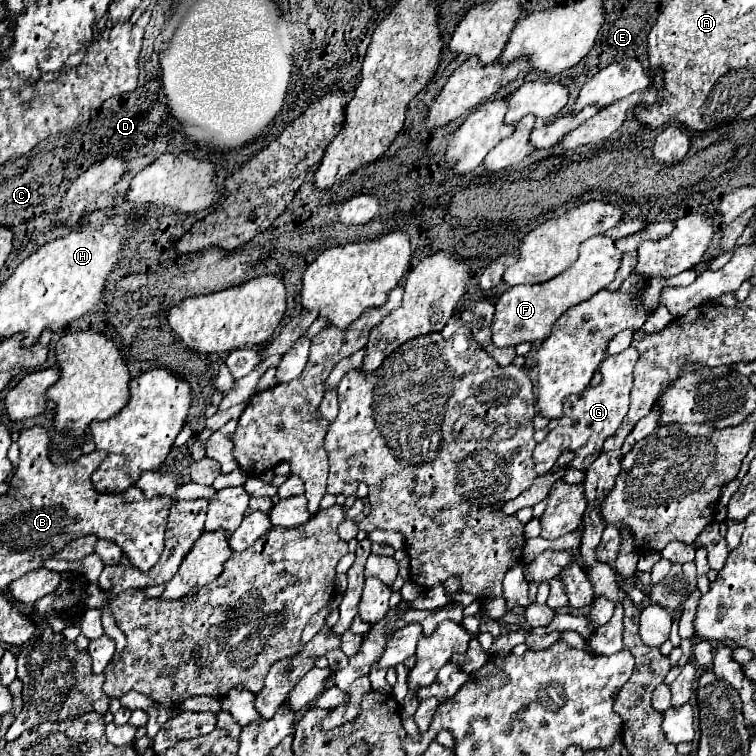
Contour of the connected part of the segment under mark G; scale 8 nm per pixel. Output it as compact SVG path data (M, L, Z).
M629 346L627 350L615 354L615 356L607 356L601 362L601 384L597 386L589 386L585 388L585 392L581 392L579 396L569 396L569 400L565 400L565 414L559 420L557 428L551 430L547 434L547 438L537 444L533 458L535 458L535 470L539 474L549 472L559 454L563 450L571 450L575 454L571 466L579 468L579 470L587 470L589 464L593 464L593 460L599 456L601 452L601 444L605 442L605 438L609 438L623 422L625 414L627 414L627 406L629 406L629 390L633 384L633 366L639 358L639 352Z

